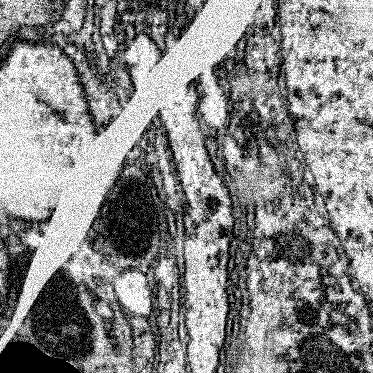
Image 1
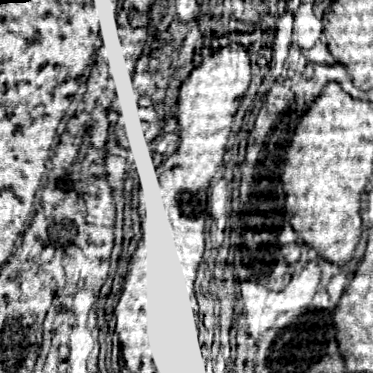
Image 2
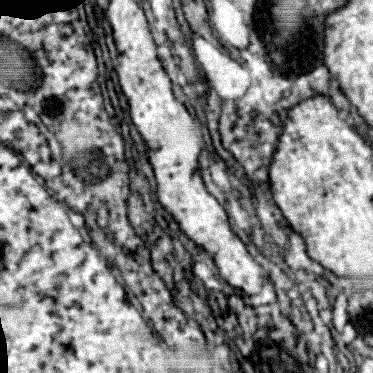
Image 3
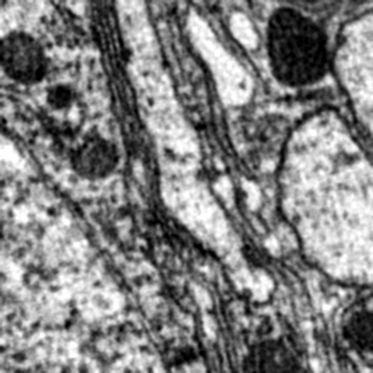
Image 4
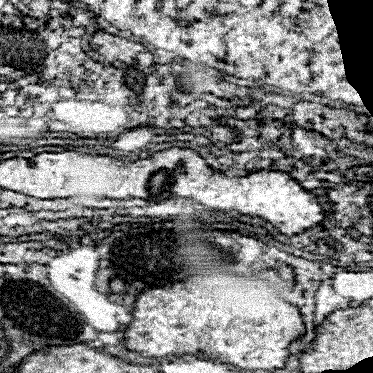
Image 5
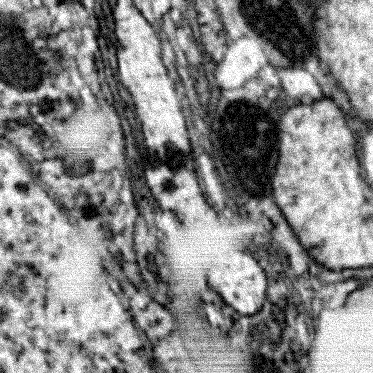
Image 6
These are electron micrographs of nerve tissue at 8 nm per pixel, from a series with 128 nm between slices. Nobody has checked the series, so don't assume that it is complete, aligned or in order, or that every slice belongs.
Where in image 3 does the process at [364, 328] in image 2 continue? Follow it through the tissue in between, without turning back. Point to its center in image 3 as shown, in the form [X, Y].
[359, 52]

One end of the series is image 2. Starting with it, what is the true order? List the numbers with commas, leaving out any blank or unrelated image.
2, 5, 6, 1, 3, 4

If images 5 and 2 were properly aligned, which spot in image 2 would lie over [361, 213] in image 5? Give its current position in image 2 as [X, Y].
[241, 6]

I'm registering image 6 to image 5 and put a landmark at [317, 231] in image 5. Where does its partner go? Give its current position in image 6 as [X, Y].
[264, 302]

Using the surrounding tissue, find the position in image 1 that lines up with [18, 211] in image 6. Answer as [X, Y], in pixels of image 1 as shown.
[370, 223]

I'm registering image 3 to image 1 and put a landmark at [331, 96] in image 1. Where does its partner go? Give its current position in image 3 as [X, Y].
[91, 322]

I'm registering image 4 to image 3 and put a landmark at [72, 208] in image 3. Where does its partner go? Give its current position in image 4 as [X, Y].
[71, 203]

